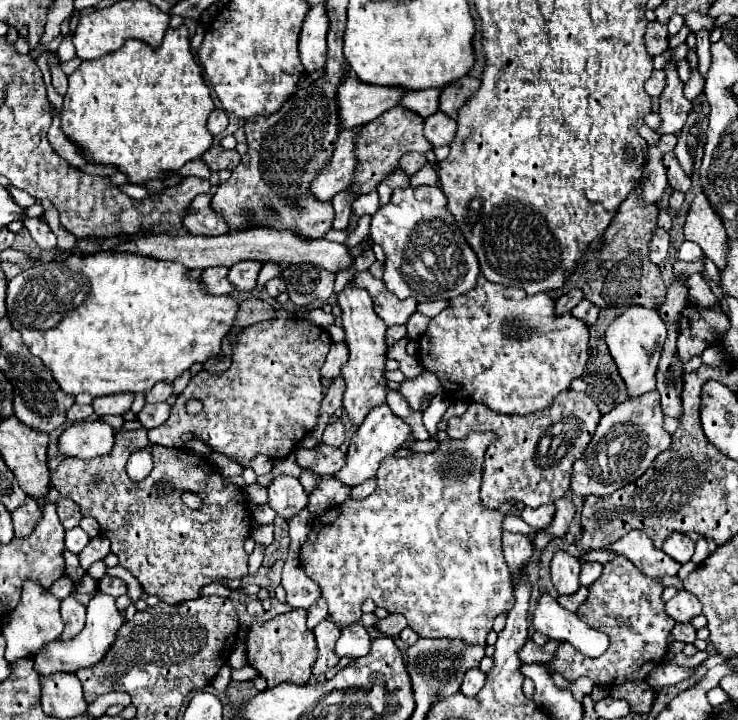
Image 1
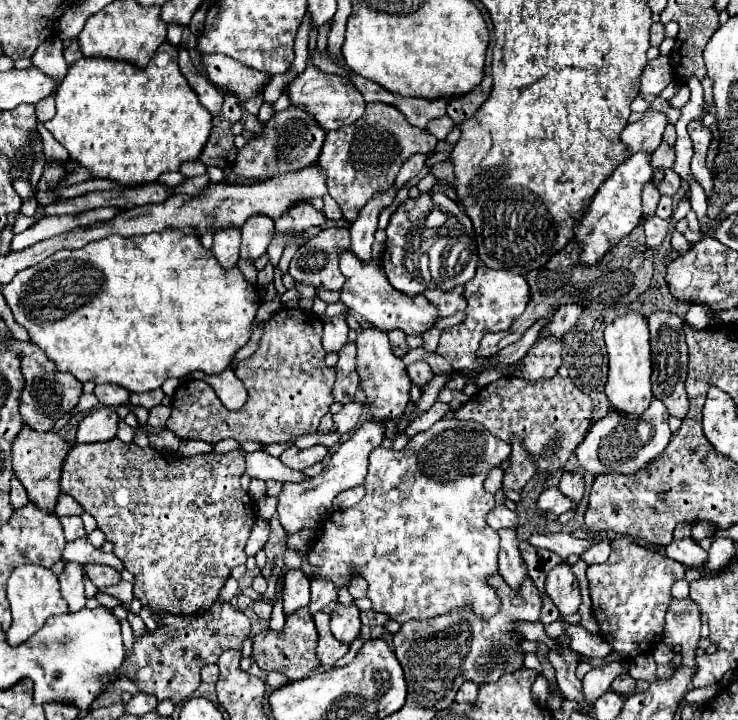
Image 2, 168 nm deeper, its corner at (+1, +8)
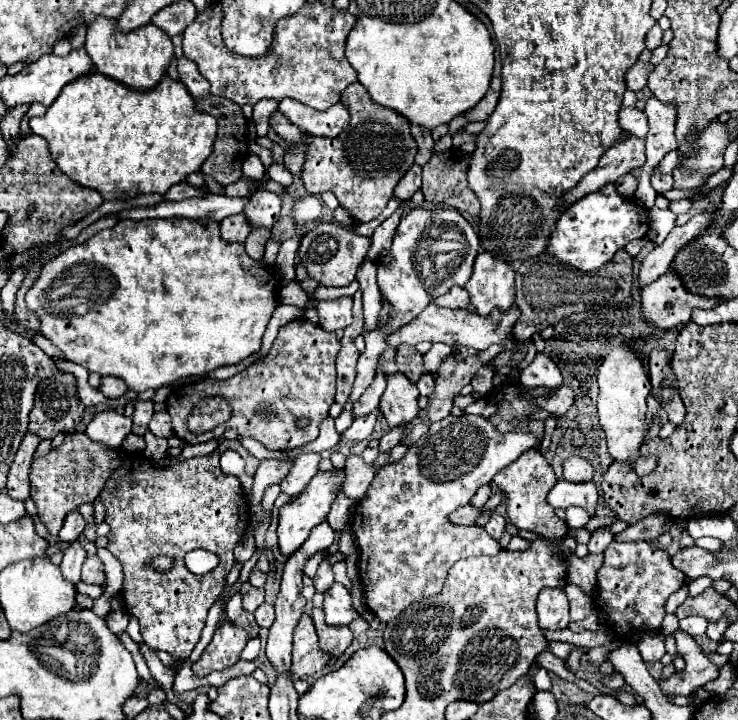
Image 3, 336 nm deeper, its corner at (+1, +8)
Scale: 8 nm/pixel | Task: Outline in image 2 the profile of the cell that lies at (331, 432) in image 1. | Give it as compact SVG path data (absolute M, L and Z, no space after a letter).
M350 402L350 404L346 404L338 414L334 414L336 432L348 434L348 432L358 424L360 414L362 414L362 404L360 404L360 402Z

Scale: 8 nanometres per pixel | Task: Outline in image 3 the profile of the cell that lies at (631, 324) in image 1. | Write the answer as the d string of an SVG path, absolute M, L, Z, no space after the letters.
M624 344L610 350L606 360L598 368L598 424L606 434L608 454L618 462L632 462L636 474L646 476L656 468L656 456L642 456L640 446L646 438L646 396L650 394L650 380L642 360Z

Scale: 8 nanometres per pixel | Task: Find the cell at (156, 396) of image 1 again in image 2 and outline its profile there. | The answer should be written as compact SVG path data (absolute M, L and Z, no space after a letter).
M156 388L156 390L152 390L152 392L134 392L134 394L130 394L130 402L132 404L140 404L140 406L144 406L144 408L152 408L152 406L156 406L156 404L160 404L162 402L162 398L164 398L164 392L162 392L162 388Z

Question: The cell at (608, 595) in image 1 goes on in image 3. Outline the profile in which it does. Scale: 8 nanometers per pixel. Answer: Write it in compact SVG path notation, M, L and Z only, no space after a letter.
M612 542L604 550L604 564L598 570L598 596L596 608L604 614L604 624L614 628L618 636L626 636L632 630L652 628L660 630L666 616L664 604L672 592L684 586L686 576L676 570L666 550L656 548L650 542Z

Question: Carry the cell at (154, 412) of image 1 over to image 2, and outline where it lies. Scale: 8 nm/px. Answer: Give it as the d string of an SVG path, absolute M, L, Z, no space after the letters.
M158 404L156 408L150 408L150 416L148 416L148 426L152 428L160 428L166 424L170 416L170 406L164 406L164 404Z

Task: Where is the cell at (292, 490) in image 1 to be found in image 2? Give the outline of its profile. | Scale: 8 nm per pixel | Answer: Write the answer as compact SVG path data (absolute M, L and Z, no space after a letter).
M368 420L364 422L340 448L338 452L332 454L330 464L314 478L308 478L306 482L284 482L282 490L278 494L278 518L280 524L284 526L284 530L288 534L298 532L300 528L308 526L308 528L318 528L324 520L328 518L332 512L332 500L338 492L344 492L348 488L360 486L364 484L366 472L368 472L368 456L374 448L378 448L384 440L386 426L380 420Z

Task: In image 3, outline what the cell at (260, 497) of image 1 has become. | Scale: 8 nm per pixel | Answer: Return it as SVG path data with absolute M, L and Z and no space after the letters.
M312 452L296 456L288 476L280 482L282 492L286 492L288 496L298 496L308 486L308 482L316 476L320 460L322 460L320 454L312 454Z

